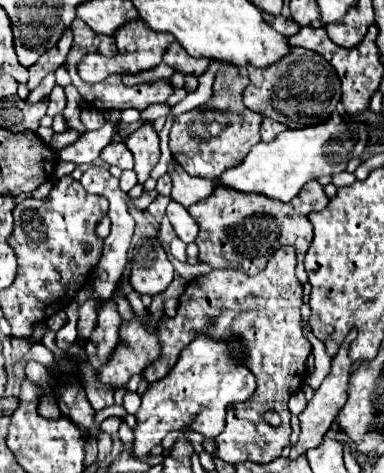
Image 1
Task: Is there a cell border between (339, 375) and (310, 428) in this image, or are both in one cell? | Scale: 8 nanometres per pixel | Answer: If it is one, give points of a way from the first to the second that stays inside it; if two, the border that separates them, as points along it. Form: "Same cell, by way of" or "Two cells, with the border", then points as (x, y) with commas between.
Same cell, by way of (323, 400)

